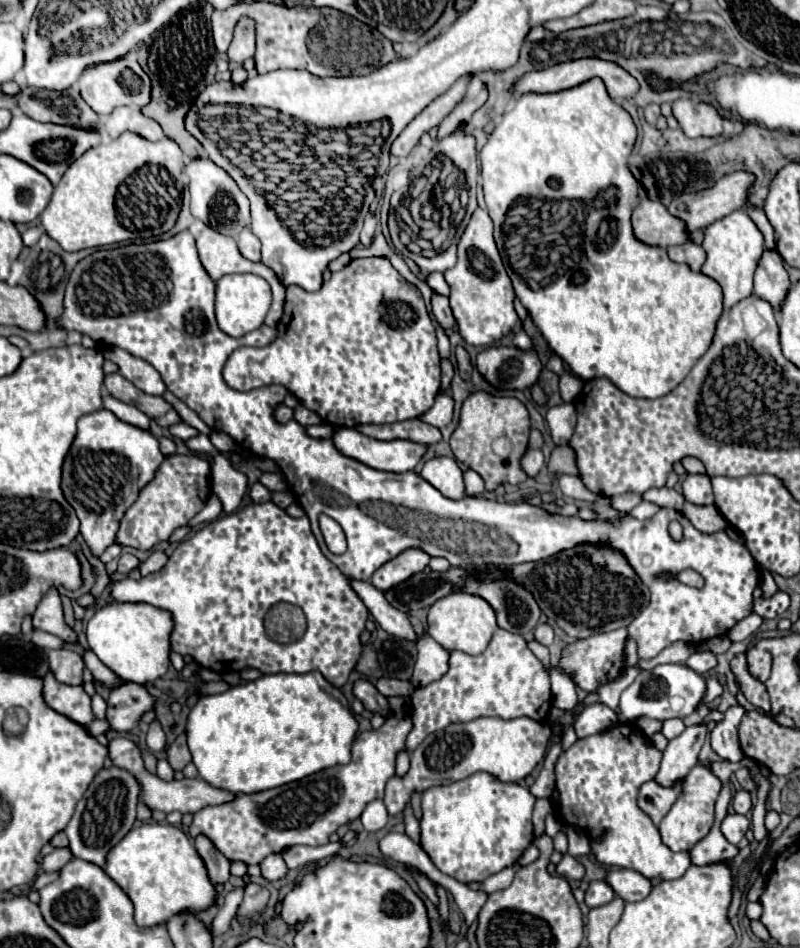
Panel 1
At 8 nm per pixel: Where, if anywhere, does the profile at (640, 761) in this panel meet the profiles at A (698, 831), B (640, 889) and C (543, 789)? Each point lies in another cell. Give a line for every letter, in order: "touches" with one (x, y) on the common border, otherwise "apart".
A: touches (666, 844)
B: touches (635, 871)
C: touches (554, 770)

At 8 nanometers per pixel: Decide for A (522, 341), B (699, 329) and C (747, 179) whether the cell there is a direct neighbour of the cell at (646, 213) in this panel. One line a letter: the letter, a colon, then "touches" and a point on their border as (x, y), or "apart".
A: apart
B: touches (634, 231)
C: touches (678, 217)

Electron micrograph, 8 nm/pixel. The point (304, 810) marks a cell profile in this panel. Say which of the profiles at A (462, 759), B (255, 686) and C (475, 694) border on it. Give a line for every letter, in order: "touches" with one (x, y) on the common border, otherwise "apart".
A: touches (385, 785)
B: touches (309, 774)
C: touches (410, 731)

